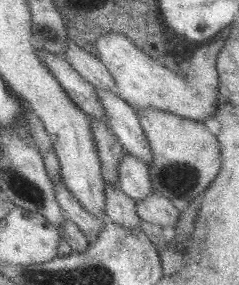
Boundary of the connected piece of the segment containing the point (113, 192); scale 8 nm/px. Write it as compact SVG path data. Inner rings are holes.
M105 185L103 193L107 219L125 228L138 228L140 230L135 201L125 195L117 185Z

